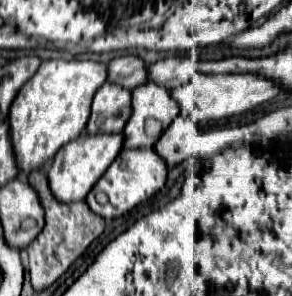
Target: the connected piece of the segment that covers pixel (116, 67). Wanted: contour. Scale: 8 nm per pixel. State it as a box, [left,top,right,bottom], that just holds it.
[109,54,149,90]

